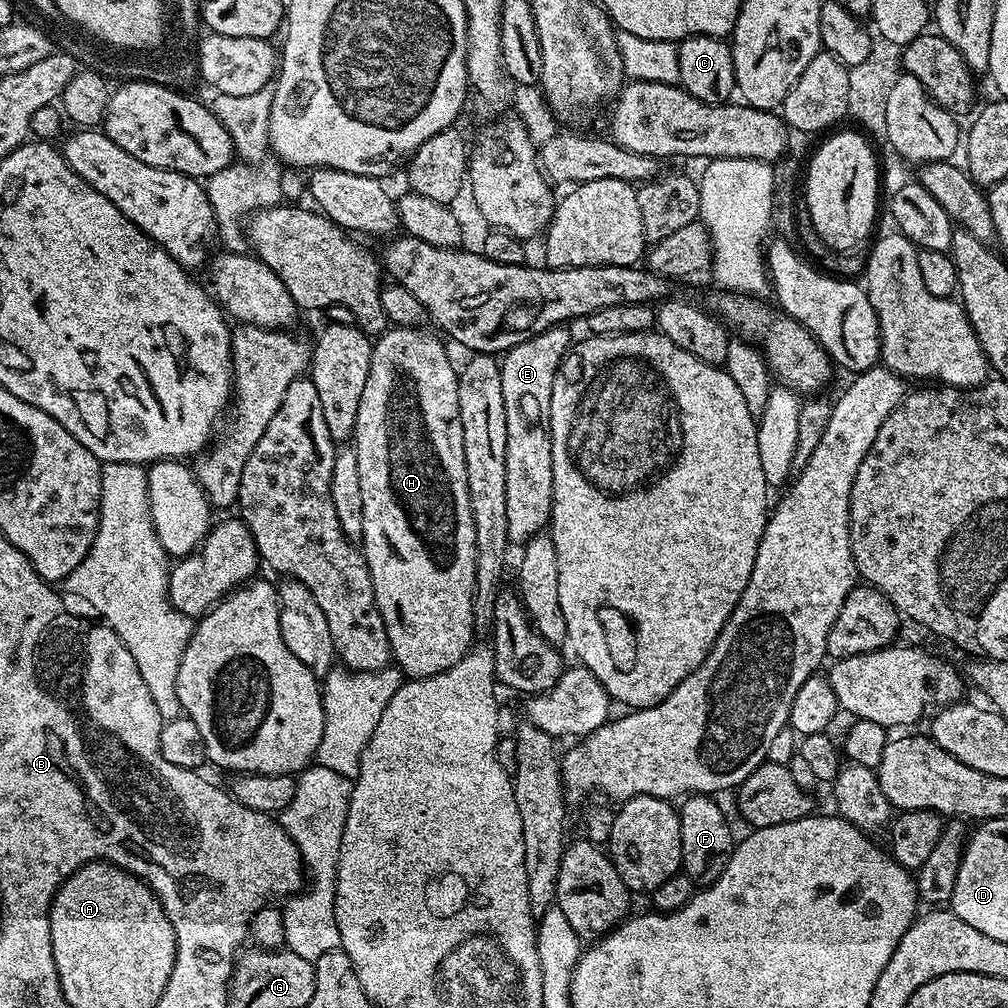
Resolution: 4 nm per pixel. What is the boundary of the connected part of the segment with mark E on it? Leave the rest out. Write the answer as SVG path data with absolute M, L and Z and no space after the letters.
M564 326L547 328L509 348L500 360L506 402L506 522L508 538L520 546L549 527L554 498L554 458L550 438L550 394L560 363L574 337Z

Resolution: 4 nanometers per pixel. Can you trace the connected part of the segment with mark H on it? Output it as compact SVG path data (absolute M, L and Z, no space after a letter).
M392 326L375 337L372 346L370 374L362 402L358 406L354 447L358 458L358 482L362 485L362 551L368 563L374 586L374 600L382 614L388 641L392 647L392 660L405 677L421 680L445 672L458 663L474 644L472 597L476 595L476 547L474 546L474 518L470 514L470 490L466 478L466 454L462 442L462 418L458 406L458 368L452 365L441 337L435 331L423 332L420 326Z

